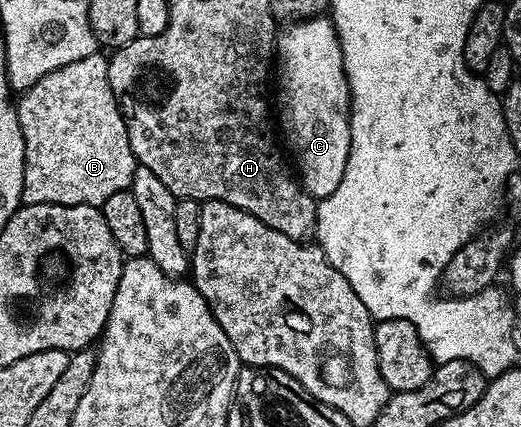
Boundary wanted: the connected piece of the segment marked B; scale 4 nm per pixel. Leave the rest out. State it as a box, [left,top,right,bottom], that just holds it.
[17,52,136,207]

